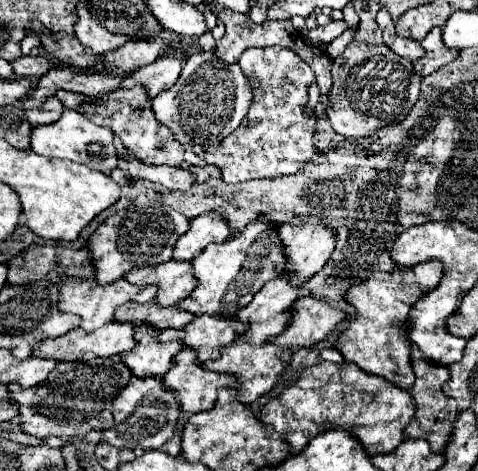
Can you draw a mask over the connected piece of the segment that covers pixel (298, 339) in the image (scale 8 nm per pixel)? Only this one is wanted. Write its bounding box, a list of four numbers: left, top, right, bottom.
[268,293,342,349]

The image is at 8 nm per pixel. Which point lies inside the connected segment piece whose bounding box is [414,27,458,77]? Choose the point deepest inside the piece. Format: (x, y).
(437, 54)

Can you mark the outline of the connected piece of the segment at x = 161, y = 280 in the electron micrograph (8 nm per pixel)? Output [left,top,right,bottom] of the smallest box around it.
[124,261,196,307]

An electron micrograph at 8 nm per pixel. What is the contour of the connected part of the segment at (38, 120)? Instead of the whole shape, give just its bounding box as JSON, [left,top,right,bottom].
[26,97,64,127]

